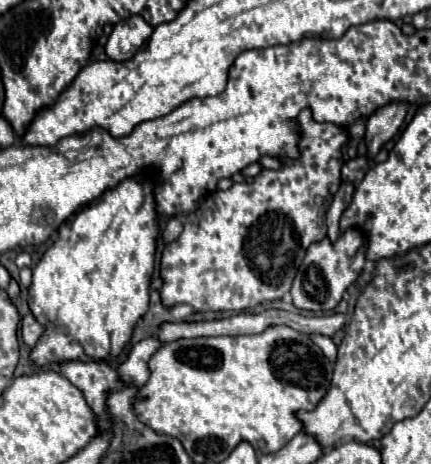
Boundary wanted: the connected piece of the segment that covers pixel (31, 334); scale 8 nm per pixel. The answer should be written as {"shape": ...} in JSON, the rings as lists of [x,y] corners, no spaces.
{"shape":[[[27,314],[27,316],[21,318],[21,338],[23,338],[23,342],[25,342],[29,348],[33,348],[33,346],[37,344],[41,332],[43,332],[43,326],[37,324],[31,314]]]}

